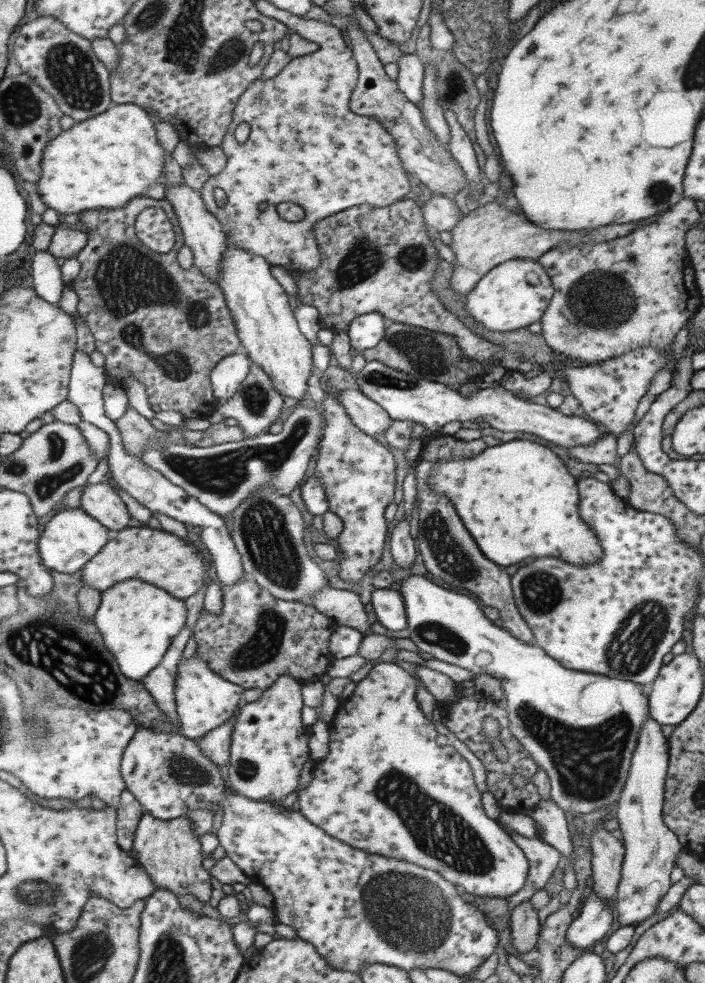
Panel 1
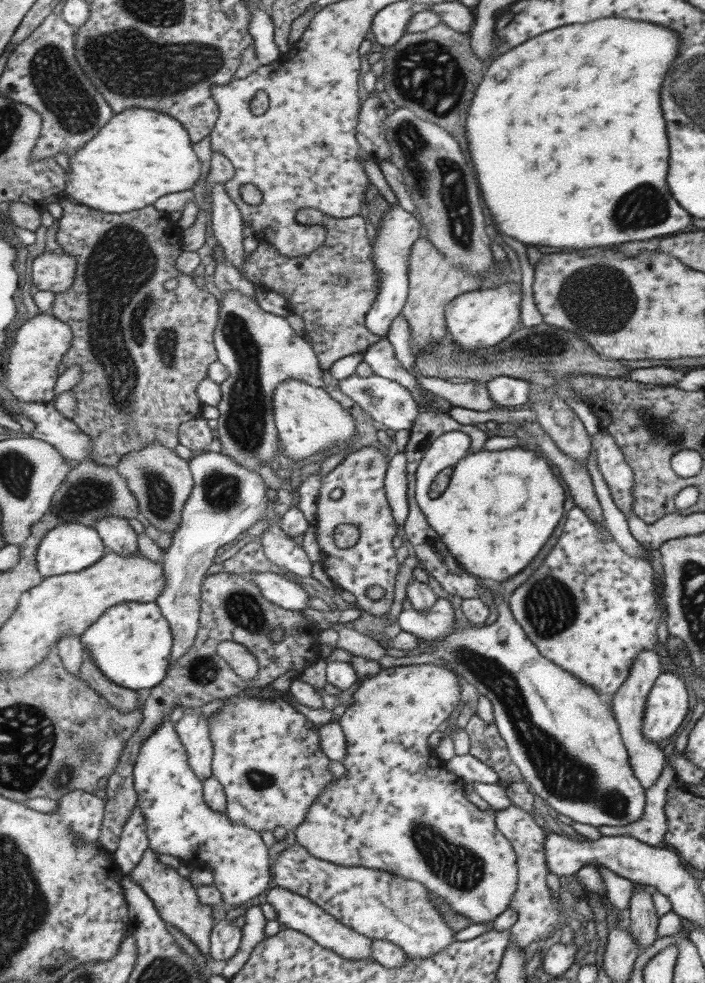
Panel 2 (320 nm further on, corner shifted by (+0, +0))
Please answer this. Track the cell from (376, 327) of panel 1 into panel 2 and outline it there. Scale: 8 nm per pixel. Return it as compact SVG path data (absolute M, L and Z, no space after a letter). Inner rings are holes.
M398 202L391 205L384 214L382 223L376 234L374 242L373 259L376 263L376 270L380 274L380 293L372 310L368 313L368 327L381 338L387 338L393 320L397 318L407 304L410 293L410 259L412 258L412 246L421 239L424 224L421 219L410 212L407 212Z

